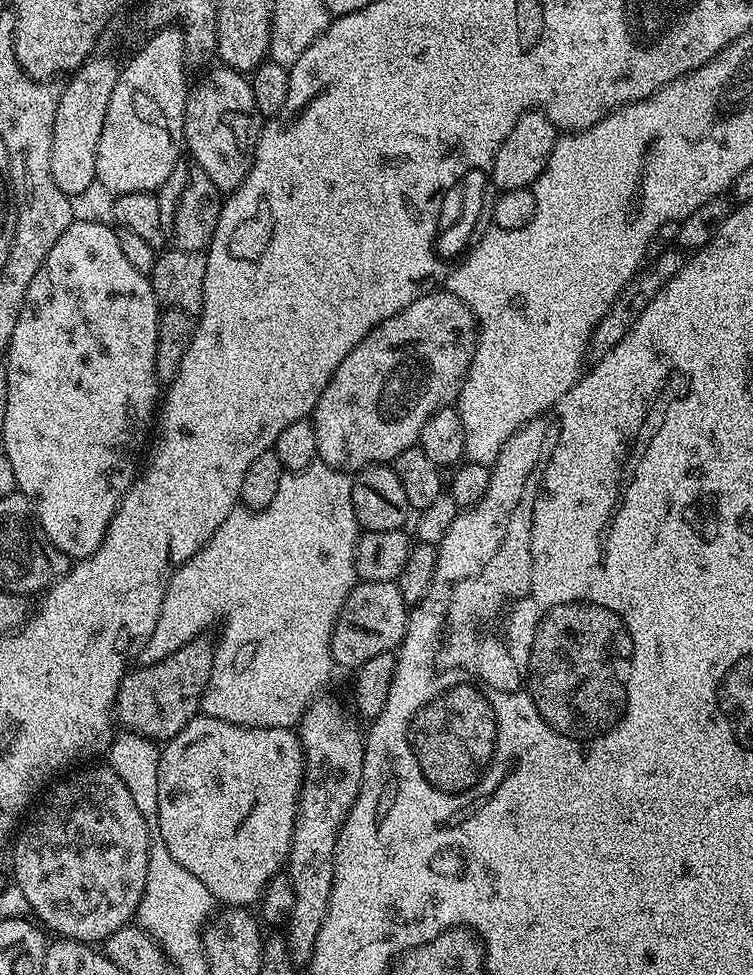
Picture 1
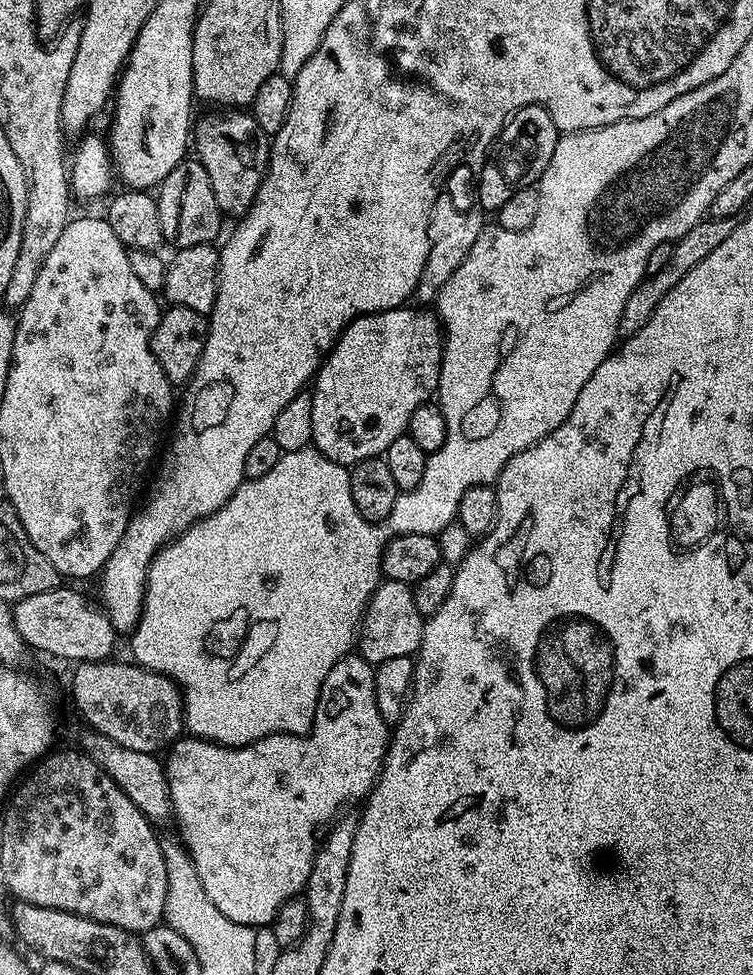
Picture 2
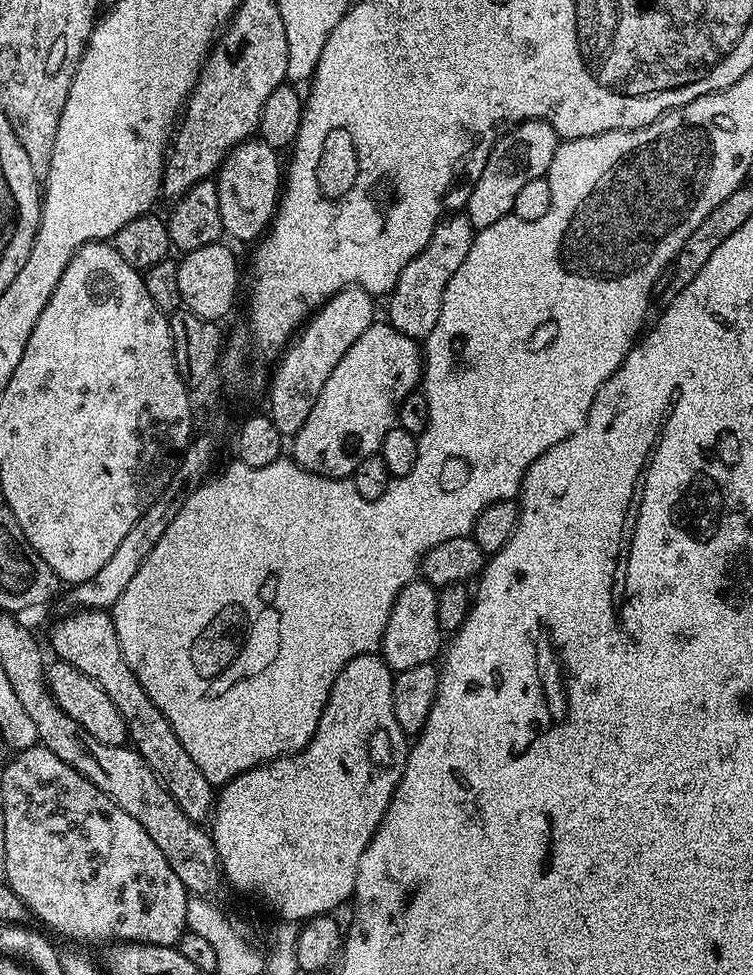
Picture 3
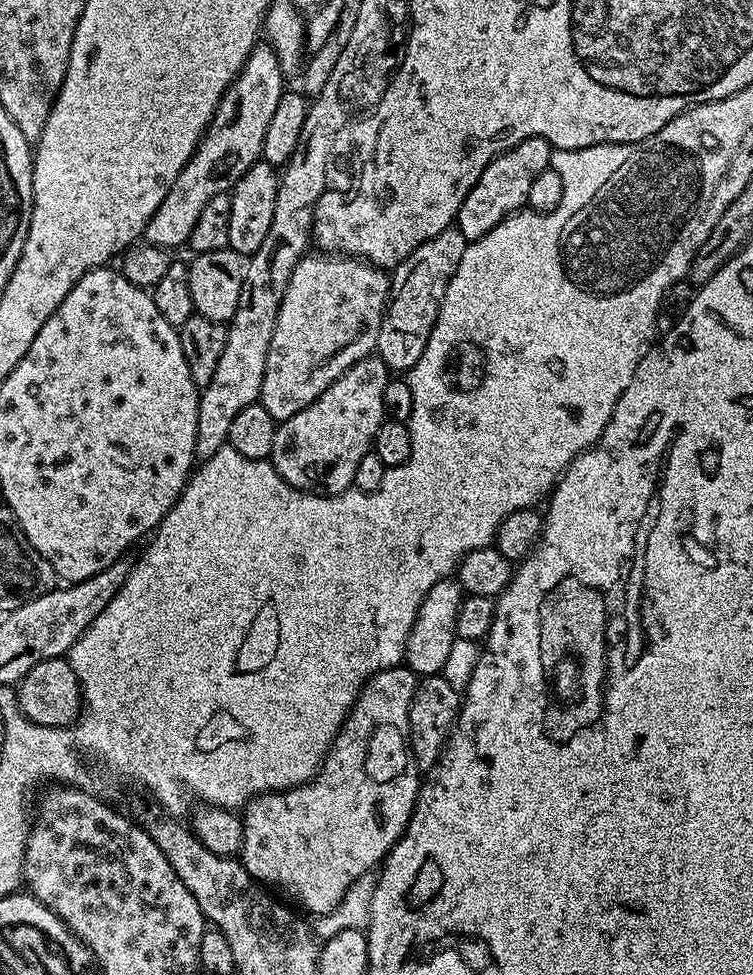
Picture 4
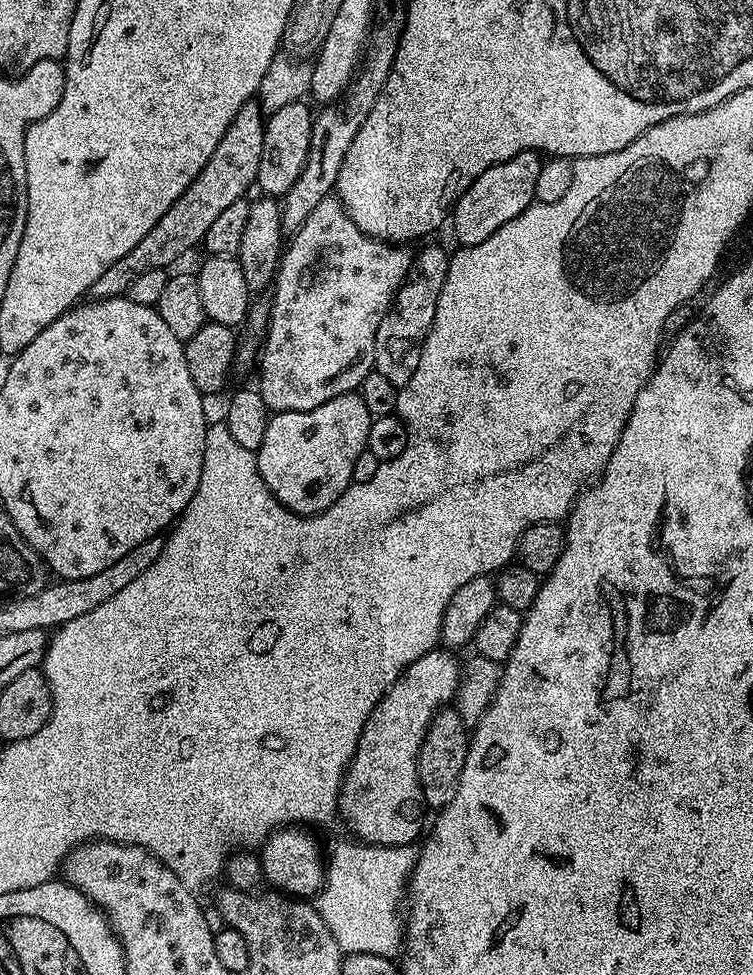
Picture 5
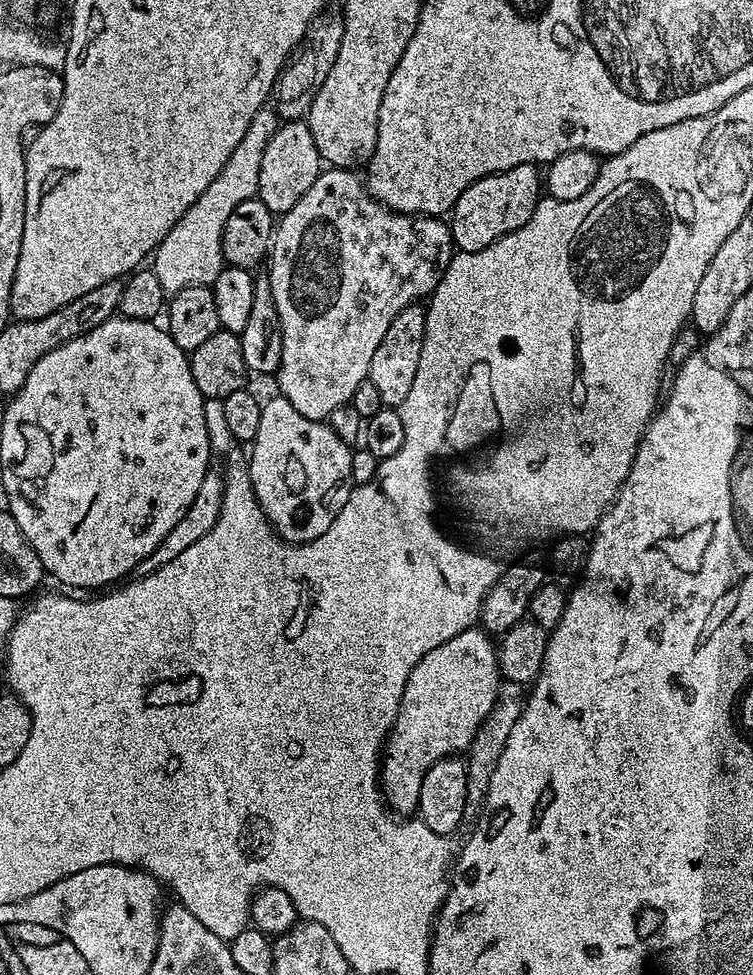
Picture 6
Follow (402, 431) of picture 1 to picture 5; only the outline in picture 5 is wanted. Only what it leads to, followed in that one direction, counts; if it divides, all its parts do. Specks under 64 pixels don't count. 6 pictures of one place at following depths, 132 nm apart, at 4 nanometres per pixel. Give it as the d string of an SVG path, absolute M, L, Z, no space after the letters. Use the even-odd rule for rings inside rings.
M359 391L330 398L314 410L269 415L262 446L255 452L262 482L291 512L300 516L325 512L352 483L354 458L367 449L373 419Z

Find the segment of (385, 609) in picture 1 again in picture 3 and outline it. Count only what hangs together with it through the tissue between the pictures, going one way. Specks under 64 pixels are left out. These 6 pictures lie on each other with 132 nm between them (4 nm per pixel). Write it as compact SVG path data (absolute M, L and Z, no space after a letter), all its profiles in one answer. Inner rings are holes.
M423 578L412 580L398 594L398 598L390 610L390 618L386 622L386 630L382 634L382 642L378 649L379 655L384 657L386 666L393 674L402 670L410 670L414 666L431 664L441 655L442 633L438 626L436 594L437 589L425 582Z

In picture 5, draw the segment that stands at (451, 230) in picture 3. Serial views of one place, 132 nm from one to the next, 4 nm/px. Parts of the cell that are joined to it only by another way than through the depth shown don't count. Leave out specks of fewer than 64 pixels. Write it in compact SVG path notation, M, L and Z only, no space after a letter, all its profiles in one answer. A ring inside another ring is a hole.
M436 244L422 249L420 253L417 251L412 257L412 265L402 282L402 286L396 291L392 305L388 307L387 312L384 313L382 322L378 326L376 345L374 346L374 371L378 374L383 374L389 382L394 382L397 390L406 382L410 382L410 374L414 374L414 370L418 366L420 354L417 349L424 343L430 326L434 322L434 314L438 310L438 298L442 294L442 286L446 282L449 259L449 253L447 251L444 253Z

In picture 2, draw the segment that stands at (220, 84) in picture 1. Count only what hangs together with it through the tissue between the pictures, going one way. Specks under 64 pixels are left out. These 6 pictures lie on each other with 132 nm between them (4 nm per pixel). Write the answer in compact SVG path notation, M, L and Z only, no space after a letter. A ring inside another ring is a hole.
M220 110L217 113L217 116L208 116L195 125L194 152L196 148L195 155L206 174L210 174L220 211L225 217L239 218L248 213L264 181L270 136L247 111Z

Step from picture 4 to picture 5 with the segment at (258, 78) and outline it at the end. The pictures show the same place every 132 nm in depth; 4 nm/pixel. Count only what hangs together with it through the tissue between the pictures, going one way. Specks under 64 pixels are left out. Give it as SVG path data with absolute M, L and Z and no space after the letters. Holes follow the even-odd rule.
M249 102L242 106L242 110L238 110L234 122L230 122L230 130L222 134L222 142L218 142L214 154L210 154L210 162L202 166L198 178L190 182L182 198L178 198L178 202L174 202L174 206L170 206L170 210L166 210L166 214L158 218L158 226L153 226L150 234L146 234L146 238L142 238L142 242L138 242L138 246L134 246L130 254L118 258L118 262L114 262L114 266L108 267L106 274L102 274L98 282L94 282L91 295L95 299L123 296L127 293L130 282L134 282L134 278L139 278L141 274L146 274L146 270L171 269L171 264L178 263L191 248L199 249L203 245L206 230L210 230L210 225L218 219L218 214L222 214L226 206L245 199L244 191L255 185L258 162L262 162L265 119L266 113L259 103Z

